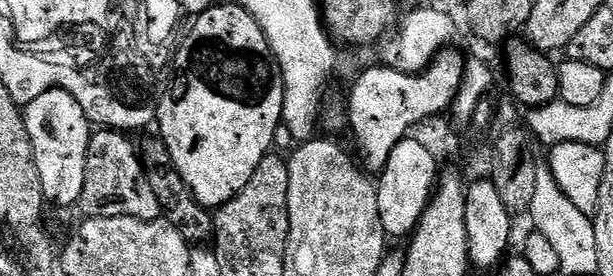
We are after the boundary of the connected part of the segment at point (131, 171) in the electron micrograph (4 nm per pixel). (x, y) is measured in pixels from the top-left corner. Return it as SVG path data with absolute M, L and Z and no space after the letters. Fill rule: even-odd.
M100 128L93 133L88 145L86 184L82 184L82 196L78 203L81 215L90 218L130 216L153 222L161 217L160 205L150 189L150 180L144 175L137 143L131 142L127 133L115 128Z

